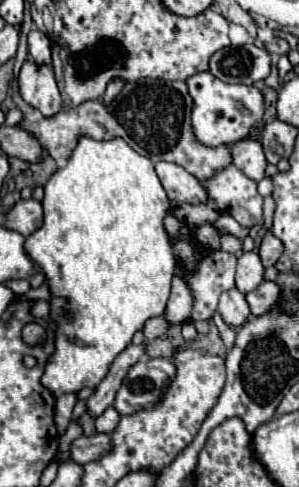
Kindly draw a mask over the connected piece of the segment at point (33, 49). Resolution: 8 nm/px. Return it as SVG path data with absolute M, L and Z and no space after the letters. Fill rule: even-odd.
M32 29L28 35L28 53L36 63L50 65L50 39L42 31Z

